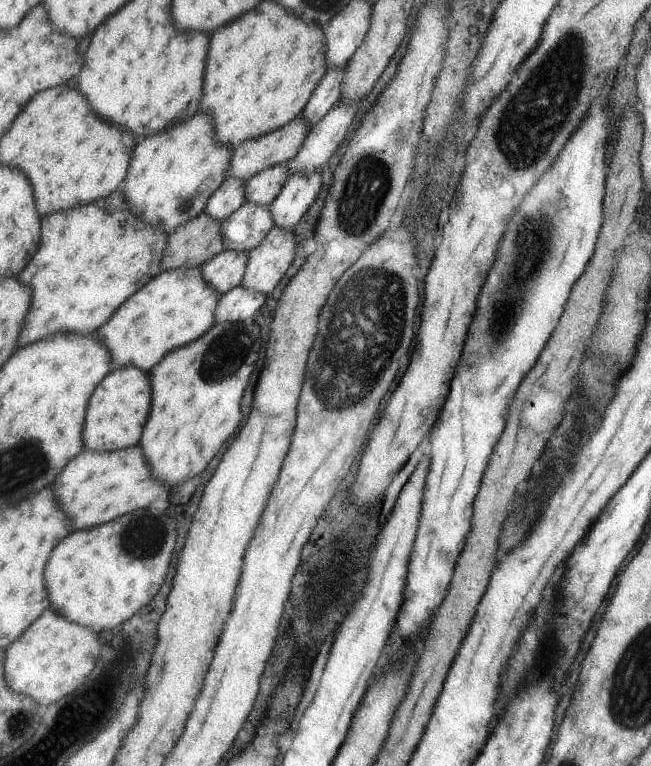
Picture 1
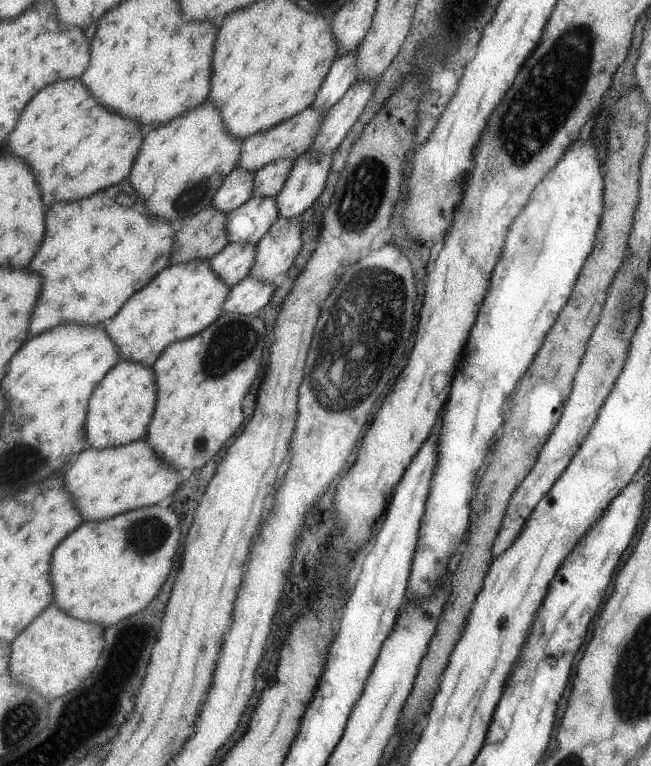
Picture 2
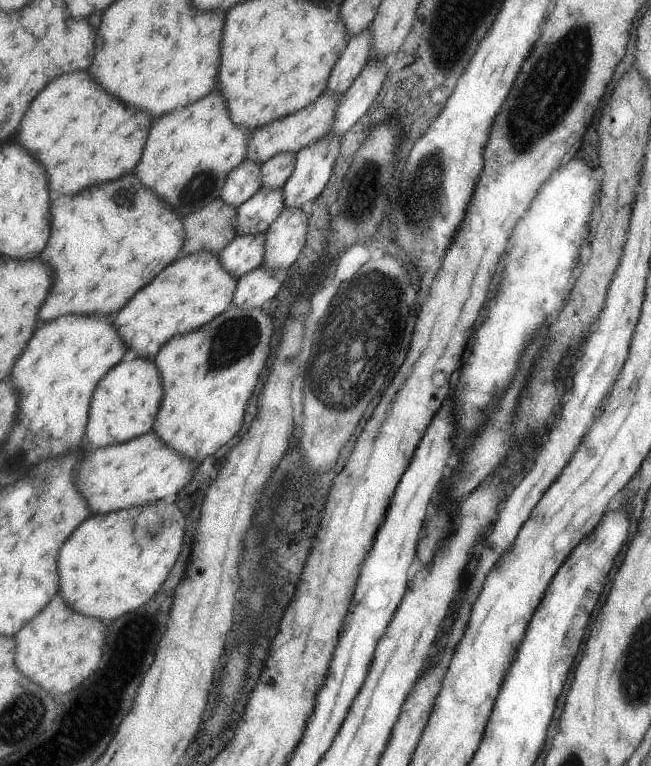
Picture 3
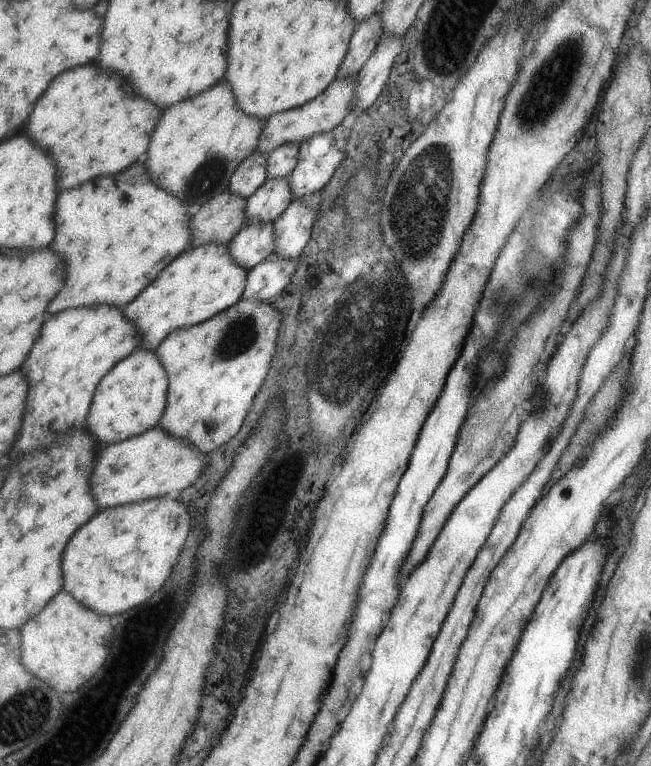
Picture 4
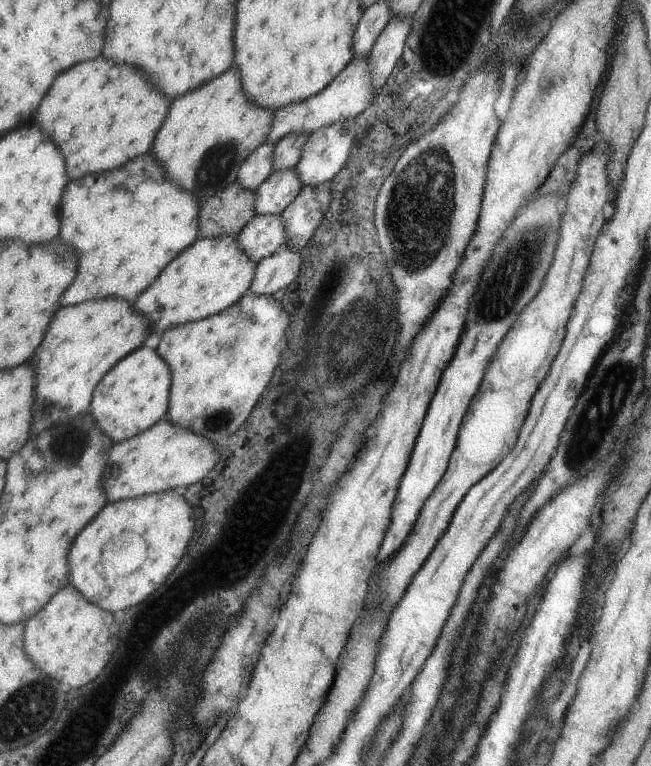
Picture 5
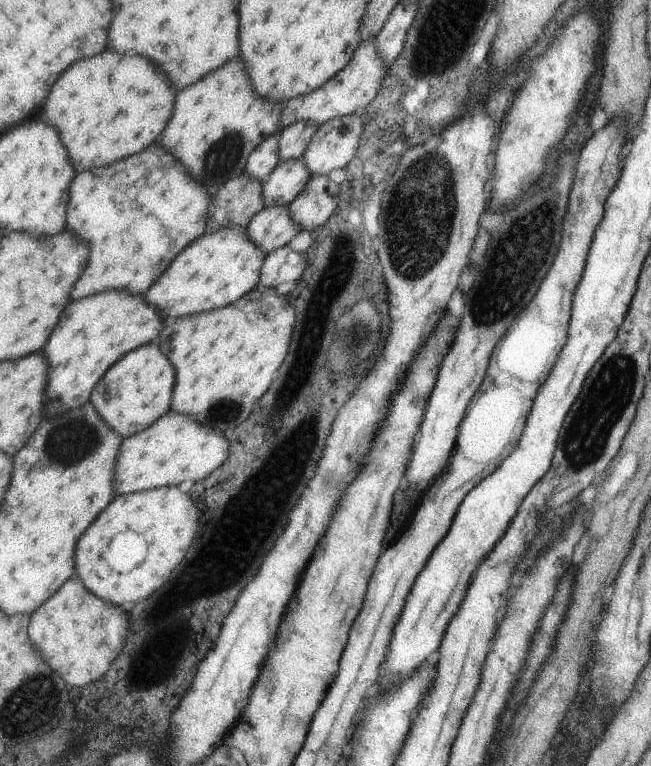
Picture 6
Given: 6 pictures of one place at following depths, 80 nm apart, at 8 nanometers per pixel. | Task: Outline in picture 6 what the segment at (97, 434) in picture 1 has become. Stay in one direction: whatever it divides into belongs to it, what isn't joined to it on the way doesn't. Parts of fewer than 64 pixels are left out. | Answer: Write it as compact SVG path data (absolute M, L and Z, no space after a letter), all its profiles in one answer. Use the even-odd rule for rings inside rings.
M146 343L121 356L99 378L91 390L91 404L97 416L121 438L141 432L163 416L171 405L175 370L157 344Z

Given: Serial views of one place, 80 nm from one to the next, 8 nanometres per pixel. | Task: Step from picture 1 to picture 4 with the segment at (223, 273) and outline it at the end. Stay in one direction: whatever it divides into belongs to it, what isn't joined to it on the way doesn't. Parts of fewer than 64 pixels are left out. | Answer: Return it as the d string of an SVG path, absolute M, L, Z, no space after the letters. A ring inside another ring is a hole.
M273 221L248 224L239 229L227 246L231 258L245 270L249 270L274 252Z

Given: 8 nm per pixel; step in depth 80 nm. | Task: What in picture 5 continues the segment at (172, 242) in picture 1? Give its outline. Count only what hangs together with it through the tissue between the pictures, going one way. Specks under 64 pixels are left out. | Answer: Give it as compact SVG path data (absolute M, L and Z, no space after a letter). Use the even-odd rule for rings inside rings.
M235 181L215 192L199 208L197 239L237 236L254 218L253 200L254 192L239 188Z

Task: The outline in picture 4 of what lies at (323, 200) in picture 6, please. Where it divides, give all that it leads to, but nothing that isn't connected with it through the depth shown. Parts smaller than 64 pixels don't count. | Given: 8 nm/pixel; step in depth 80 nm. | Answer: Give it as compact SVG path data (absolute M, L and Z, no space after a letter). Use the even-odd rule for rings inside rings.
M321 190L303 195L291 202L278 214L273 222L274 252L277 257L296 259L311 236L313 223L318 214L318 206L310 205Z

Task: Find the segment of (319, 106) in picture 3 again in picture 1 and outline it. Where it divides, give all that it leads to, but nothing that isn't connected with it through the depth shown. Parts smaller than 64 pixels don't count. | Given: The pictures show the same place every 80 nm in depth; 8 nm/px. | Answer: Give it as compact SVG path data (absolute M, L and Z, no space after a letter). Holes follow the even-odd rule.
M299 115L273 132L268 132L254 139L244 140L233 148L228 169L226 170L226 177L245 182L264 168L287 162L297 154L310 128L311 126Z

